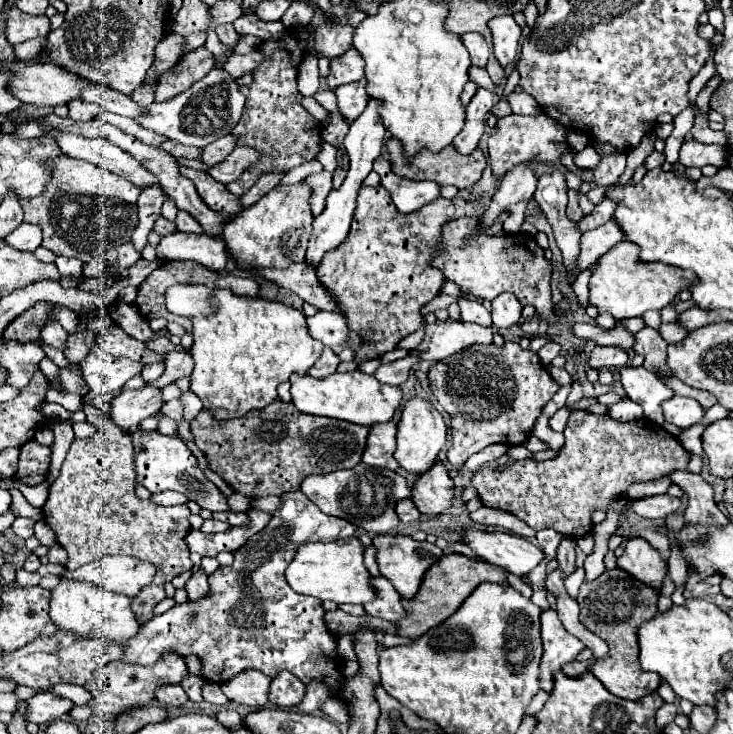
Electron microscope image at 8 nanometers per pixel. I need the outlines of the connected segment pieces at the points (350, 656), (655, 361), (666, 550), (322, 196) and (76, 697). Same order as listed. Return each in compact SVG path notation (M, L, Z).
M344 634L337 640L338 652L344 660L356 660L354 642L350 634Z
M644 327L634 335L634 351L644 355L644 367L660 375L672 375L666 367L666 341L656 329Z
M641 530L640 532L635 532L634 536L641 537L648 541L652 547L659 551L662 559L668 563L671 549L667 537L664 537L664 535L660 535L659 533L650 530Z
M322 171L318 175L310 175L306 183L312 187L312 215L320 215L326 207L326 197L332 191L332 173Z
M59 683L51 688L51 692L62 697L68 697L74 705L84 705L90 701L90 693L84 687L78 687L76 684Z

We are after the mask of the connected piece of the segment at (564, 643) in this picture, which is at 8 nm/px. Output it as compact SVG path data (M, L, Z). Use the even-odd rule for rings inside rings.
M554 609L544 611L540 619L544 641L544 653L540 661L540 689L550 693L554 687L552 671L558 671L564 663L574 661L576 655L584 649L584 643L564 629Z

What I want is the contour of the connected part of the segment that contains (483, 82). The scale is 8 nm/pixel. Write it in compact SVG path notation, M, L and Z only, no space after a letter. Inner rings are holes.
M470 67L468 77L470 77L474 83L478 83L480 87L488 89L488 91L494 91L494 87L496 87L496 85L492 83L492 79L488 77L488 71L486 71L486 69L480 69L480 67Z

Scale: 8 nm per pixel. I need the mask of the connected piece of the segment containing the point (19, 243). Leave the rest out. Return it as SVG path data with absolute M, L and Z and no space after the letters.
M22 223L18 225L8 237L6 241L20 251L36 251L40 247L42 241L42 233L38 229L38 225L30 225L30 223Z

